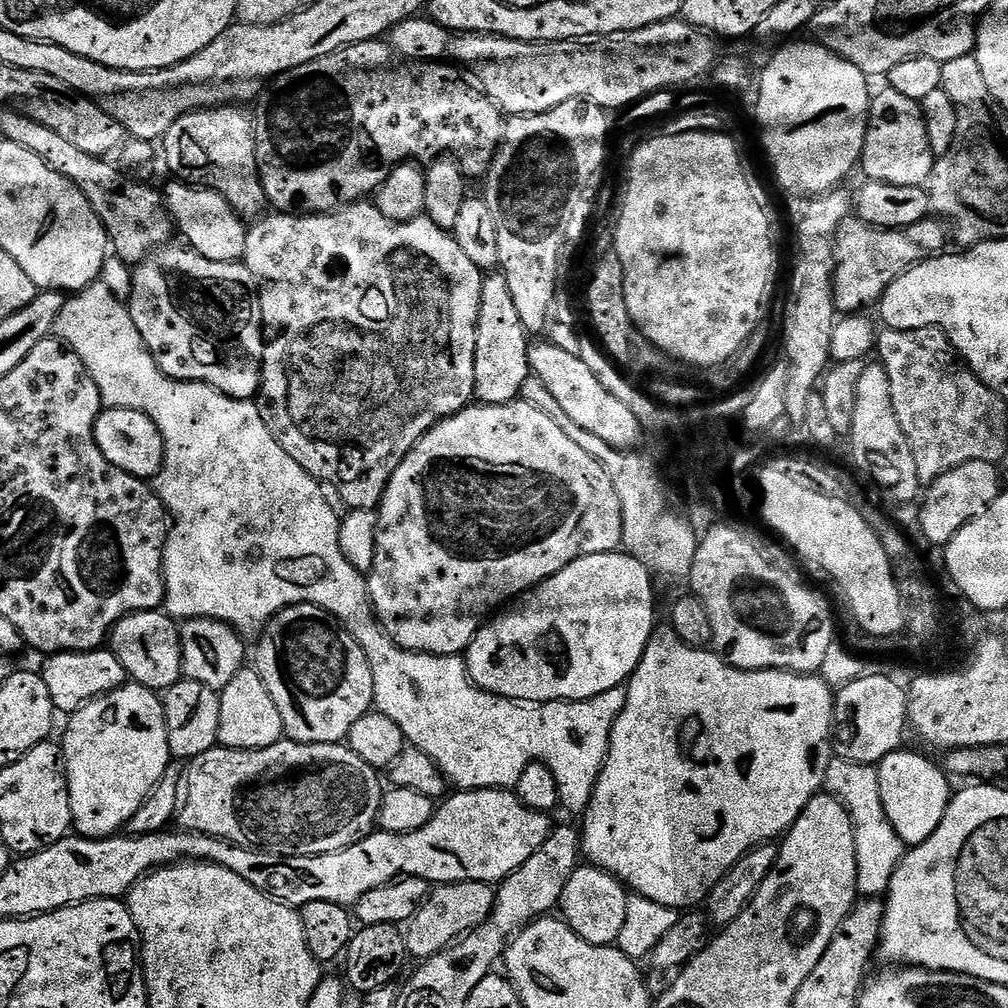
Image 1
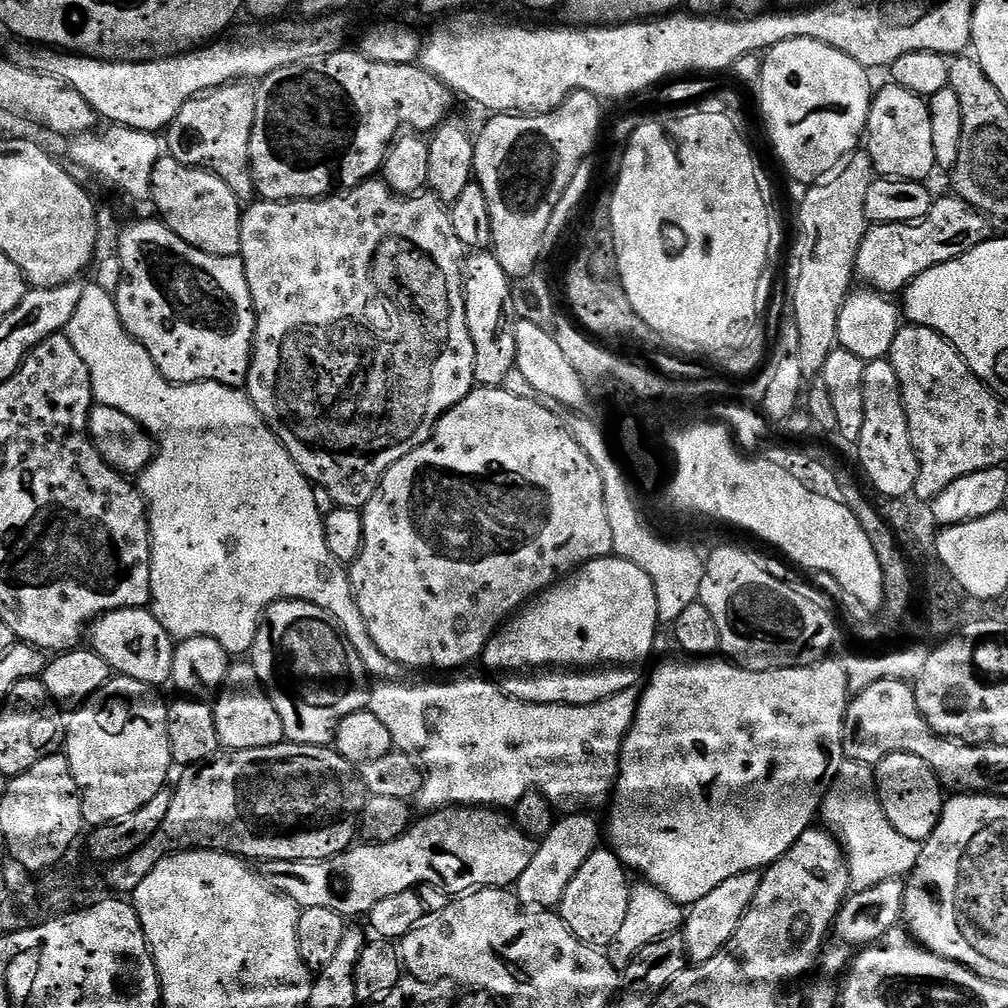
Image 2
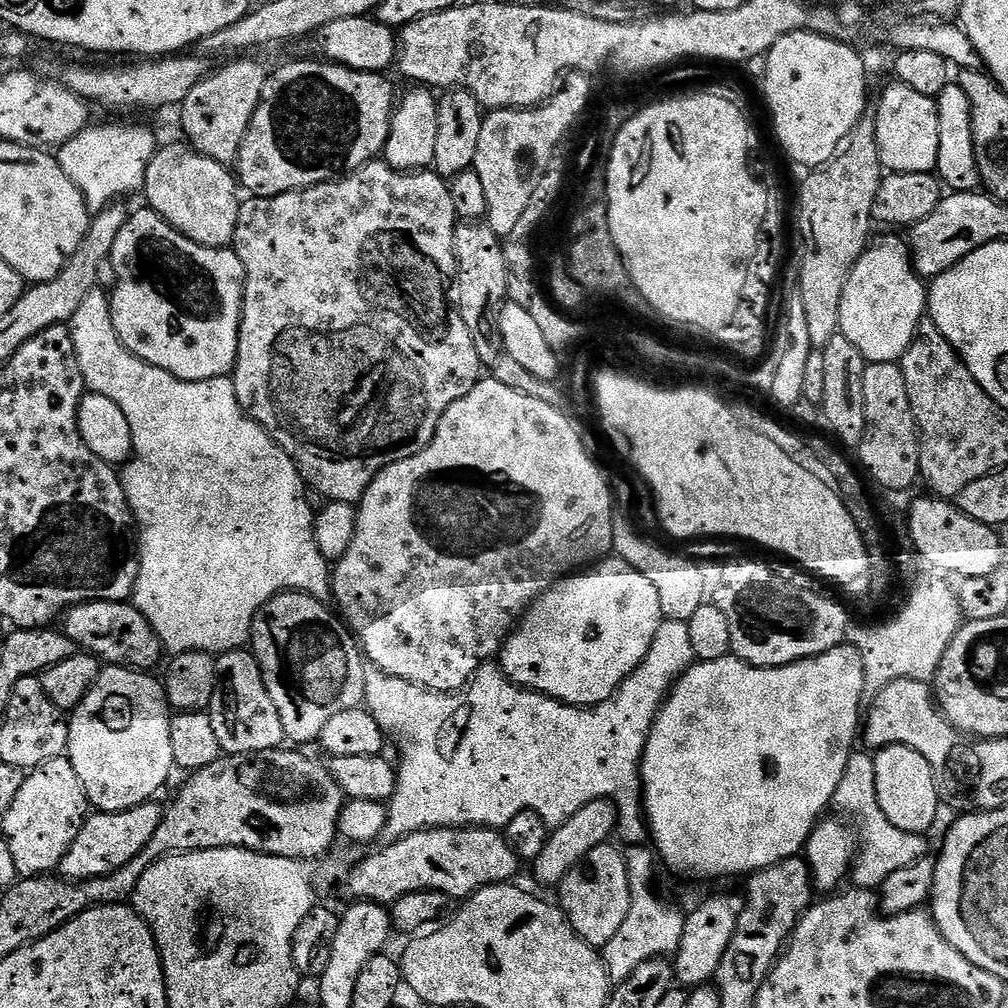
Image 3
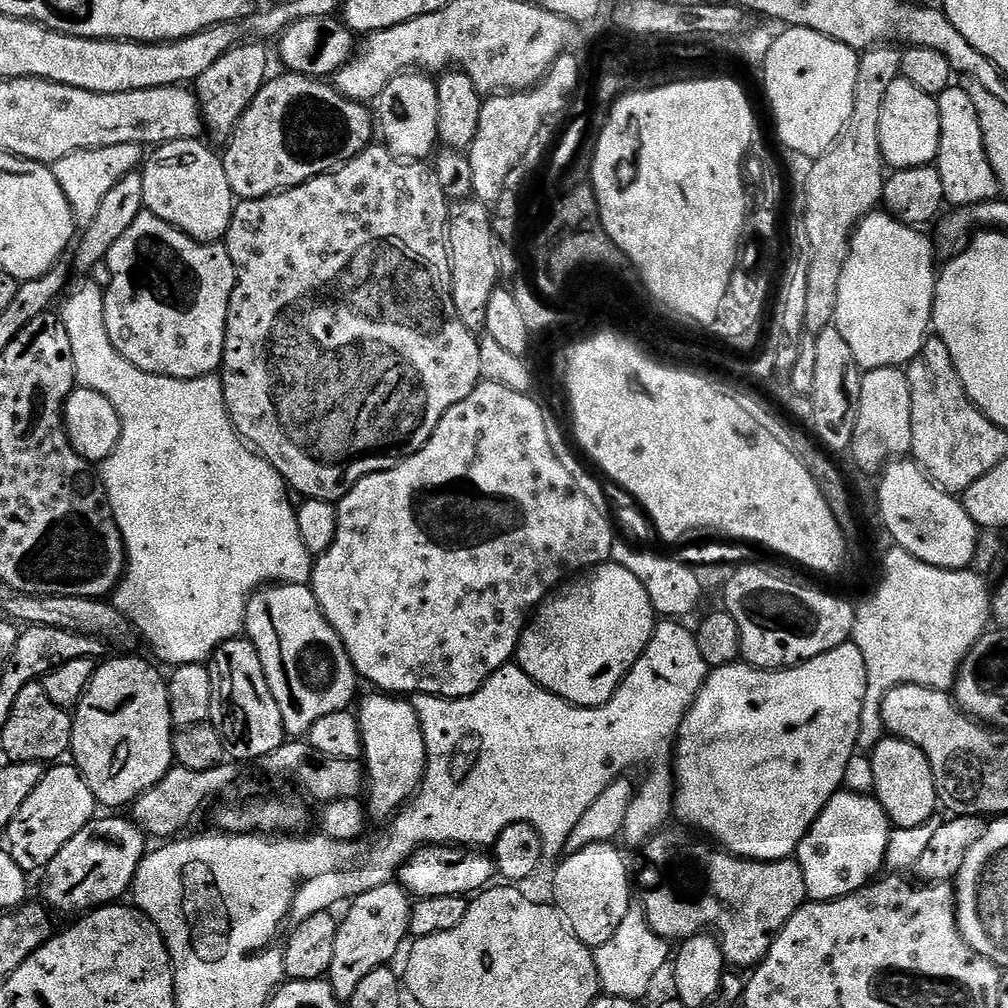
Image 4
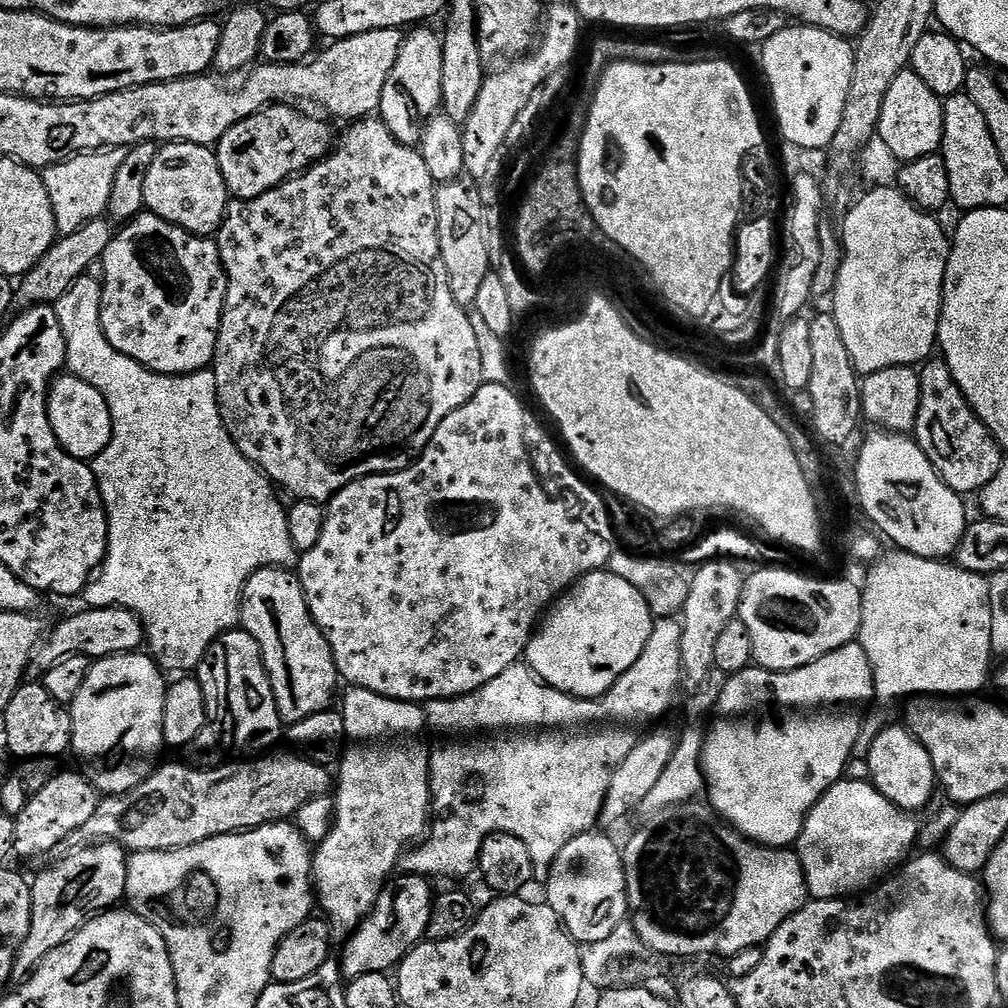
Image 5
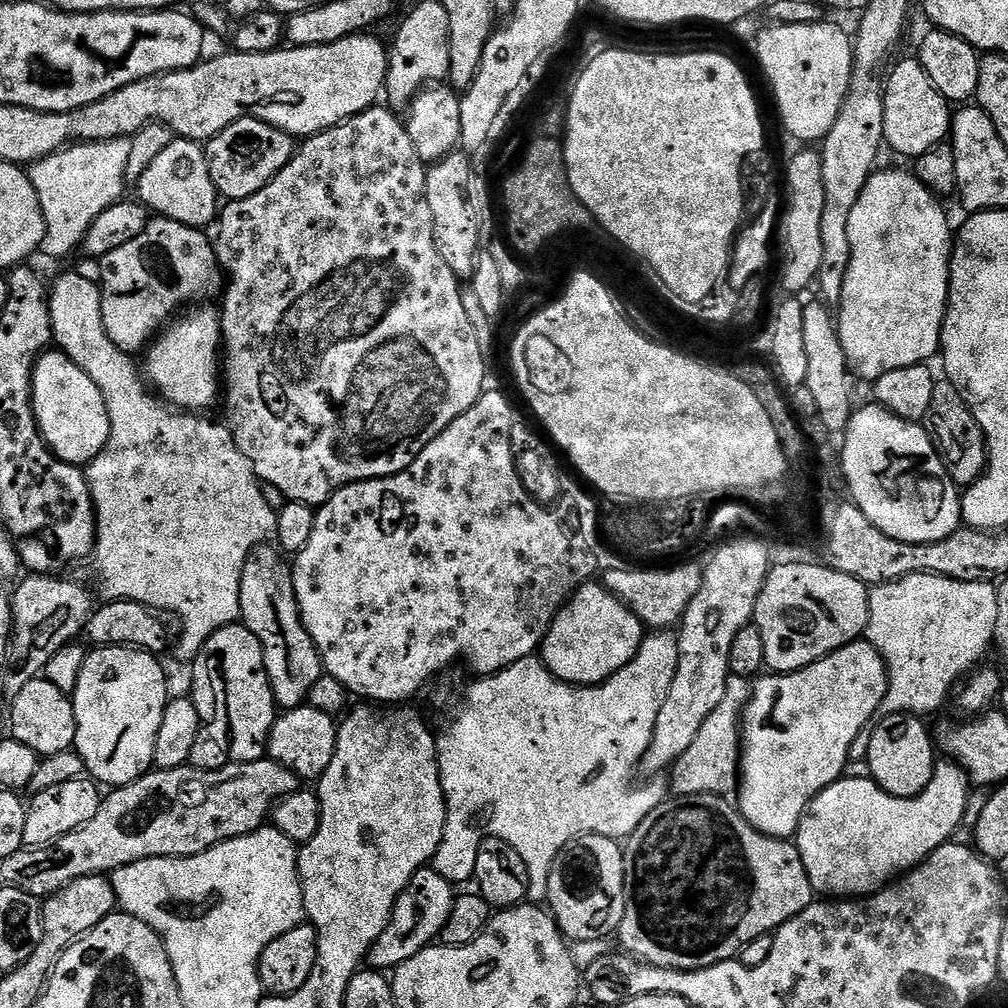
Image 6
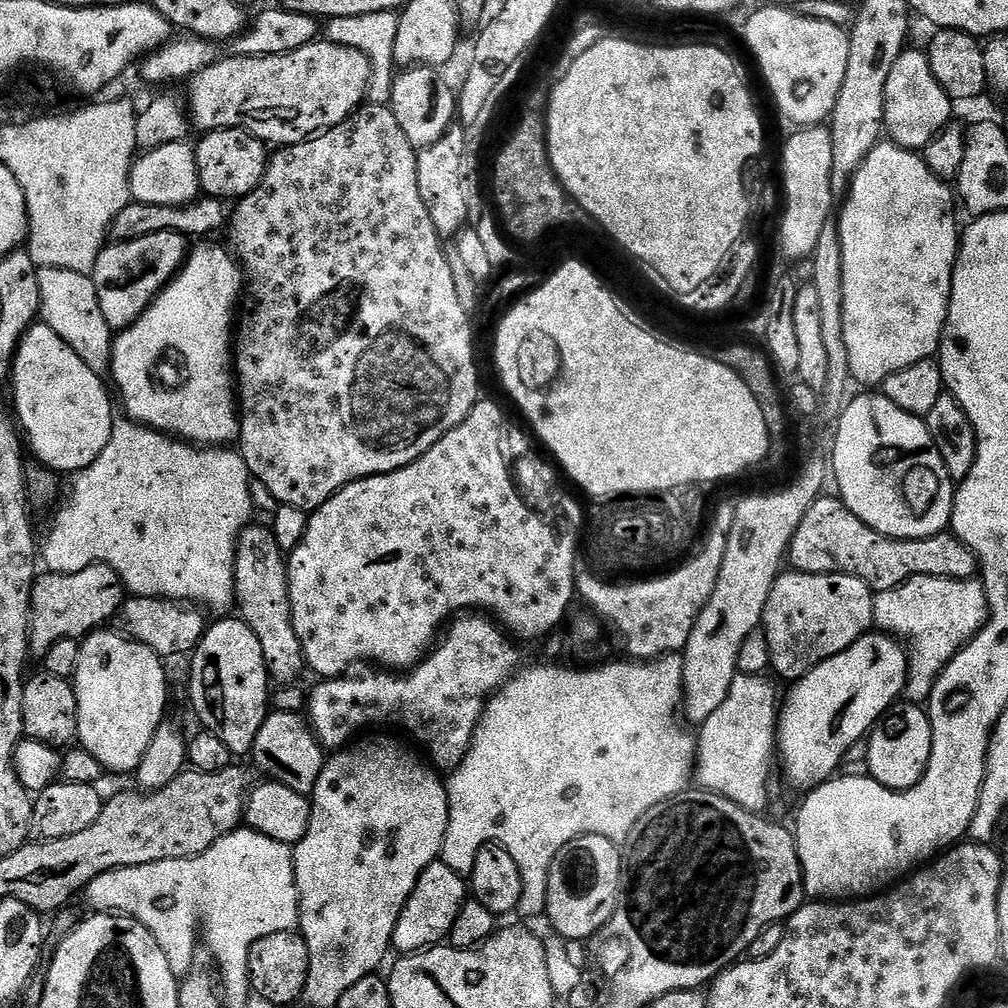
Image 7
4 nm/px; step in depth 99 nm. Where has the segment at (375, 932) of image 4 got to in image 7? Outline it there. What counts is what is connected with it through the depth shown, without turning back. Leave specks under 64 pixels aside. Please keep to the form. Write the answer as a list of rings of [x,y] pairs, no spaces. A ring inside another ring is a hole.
[[[442,862],[426,866],[398,918],[398,926],[394,926],[392,948],[400,954],[411,954],[447,941],[454,926],[454,918],[458,918],[465,899],[465,877],[459,876]]]

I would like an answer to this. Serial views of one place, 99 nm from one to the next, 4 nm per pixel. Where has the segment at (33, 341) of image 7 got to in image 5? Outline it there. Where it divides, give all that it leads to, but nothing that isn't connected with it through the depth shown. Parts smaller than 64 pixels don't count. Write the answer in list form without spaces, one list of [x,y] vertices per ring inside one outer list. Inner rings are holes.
[[[61,374],[53,380],[52,386],[48,390],[48,417],[58,442],[74,458],[85,462],[91,462],[98,454],[102,454],[102,450],[106,450],[112,437],[112,419],[110,410],[106,406],[106,398],[102,398],[102,394],[98,394],[98,390],[94,390],[94,386],[90,386],[90,382],[82,382],[82,378],[71,374]]]

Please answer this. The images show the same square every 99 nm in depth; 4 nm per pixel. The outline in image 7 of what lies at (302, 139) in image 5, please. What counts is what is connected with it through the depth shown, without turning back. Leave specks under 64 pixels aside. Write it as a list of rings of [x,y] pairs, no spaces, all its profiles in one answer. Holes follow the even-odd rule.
[[[220,128],[216,132],[205,132],[199,138],[201,140],[195,141],[194,147],[198,162],[200,191],[205,197],[225,202],[236,202],[241,196],[250,195],[260,185],[270,159],[270,152],[264,141],[248,132],[243,132],[241,128]]]

